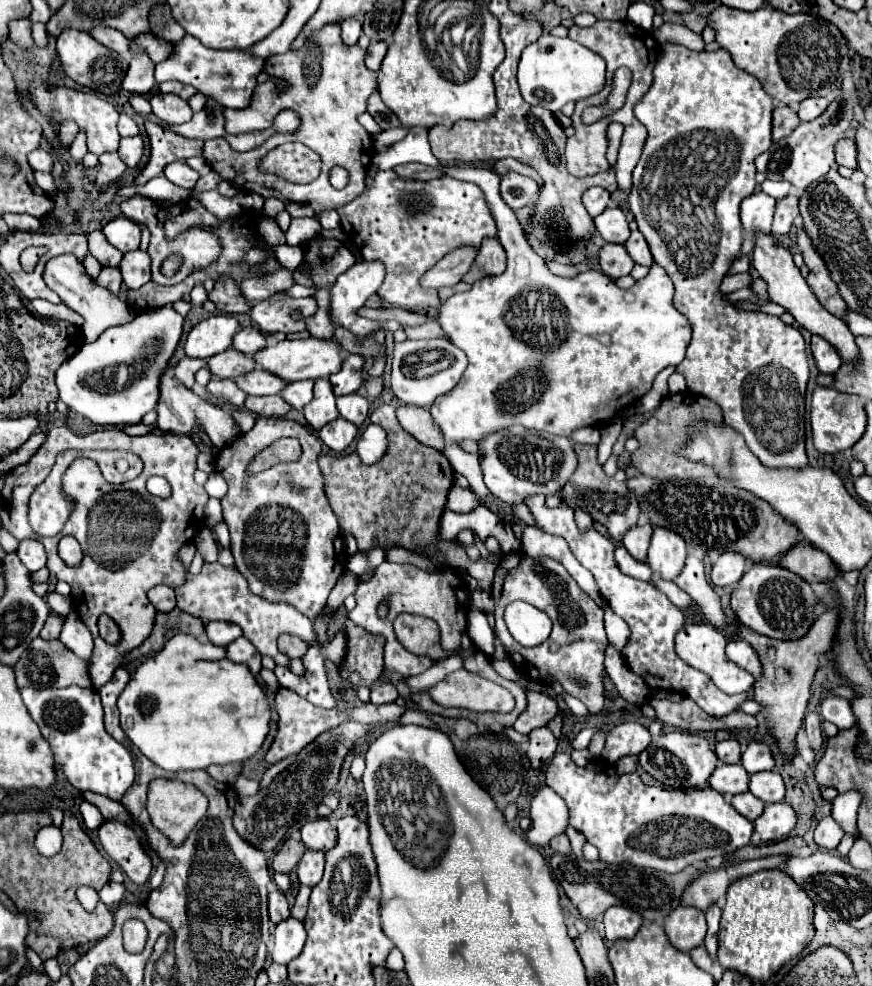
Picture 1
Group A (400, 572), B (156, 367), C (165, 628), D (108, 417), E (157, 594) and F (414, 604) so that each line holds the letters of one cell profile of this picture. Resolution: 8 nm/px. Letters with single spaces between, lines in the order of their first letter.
A F
B D
C
E

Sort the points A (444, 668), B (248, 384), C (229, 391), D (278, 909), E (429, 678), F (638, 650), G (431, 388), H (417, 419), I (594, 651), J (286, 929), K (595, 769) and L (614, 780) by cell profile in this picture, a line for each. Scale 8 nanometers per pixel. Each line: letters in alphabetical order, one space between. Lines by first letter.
A E
B
C
D
F
G
H
I
J
K L

